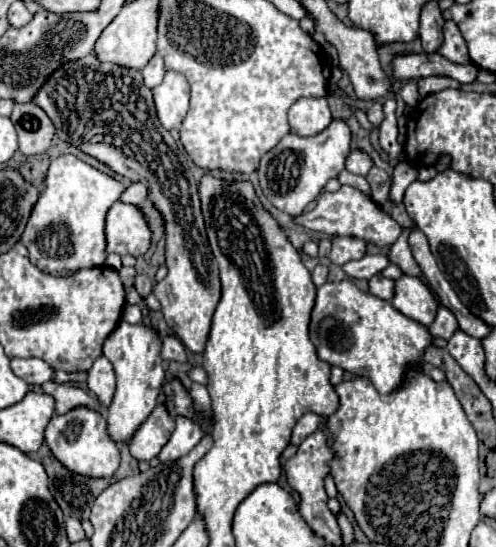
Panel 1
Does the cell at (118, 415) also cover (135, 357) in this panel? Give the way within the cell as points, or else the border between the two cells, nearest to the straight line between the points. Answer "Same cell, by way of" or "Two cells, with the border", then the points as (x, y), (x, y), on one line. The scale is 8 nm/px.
Same cell, by way of (126, 410)

